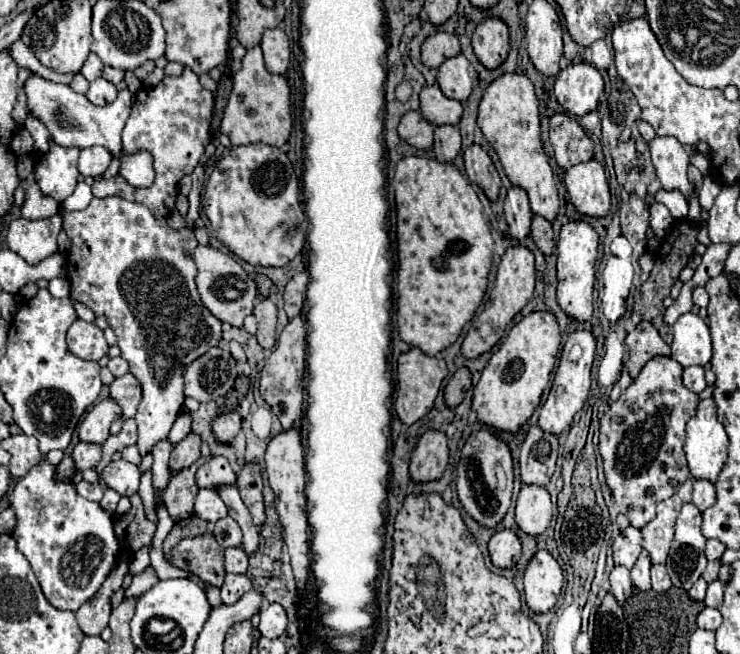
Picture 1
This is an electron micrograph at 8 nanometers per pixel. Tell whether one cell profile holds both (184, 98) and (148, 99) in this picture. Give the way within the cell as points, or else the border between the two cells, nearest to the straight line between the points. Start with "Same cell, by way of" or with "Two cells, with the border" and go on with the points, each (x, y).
Same cell, by way of (166, 104)

